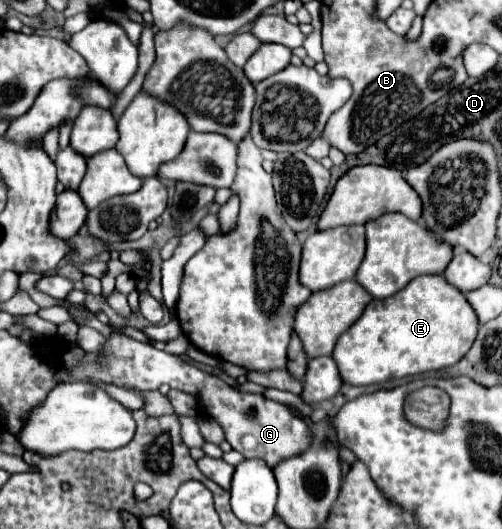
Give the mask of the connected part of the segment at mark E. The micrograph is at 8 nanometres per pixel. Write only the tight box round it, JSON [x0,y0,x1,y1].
[332,274,478,384]

